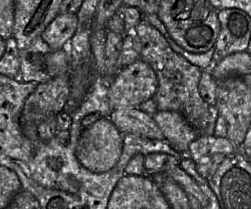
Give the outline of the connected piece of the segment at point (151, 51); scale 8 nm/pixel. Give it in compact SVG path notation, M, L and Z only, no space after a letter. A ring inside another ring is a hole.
M141 18L133 32L141 43L140 59L150 65L158 79L157 90L152 97L157 110L180 113L200 136L214 134L219 113L215 105L209 105L199 93L198 84L202 70L173 51L165 37L144 18Z

